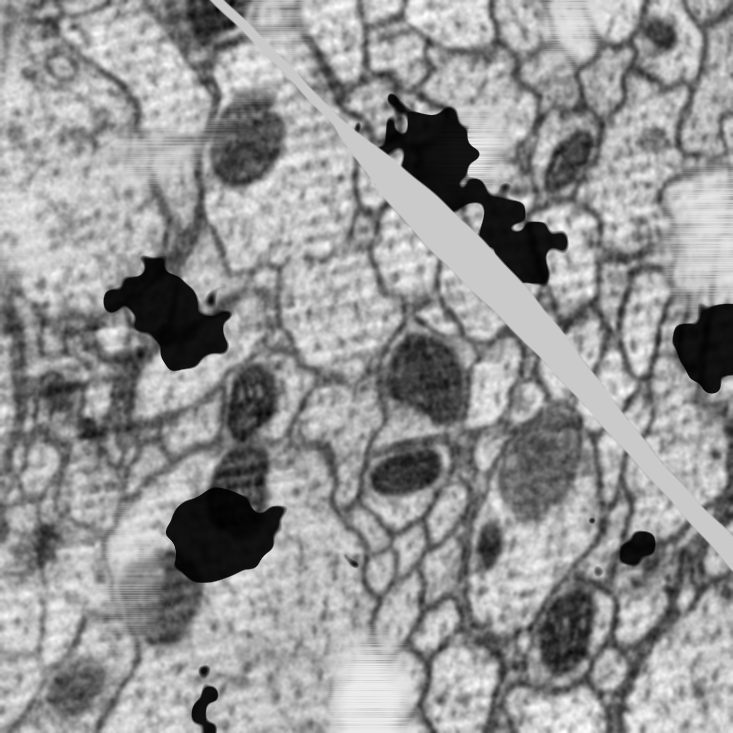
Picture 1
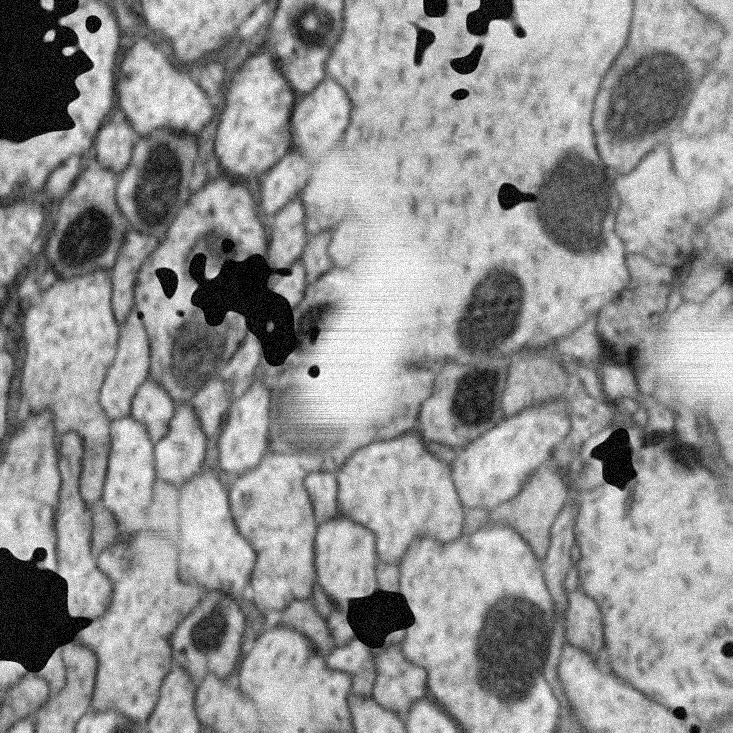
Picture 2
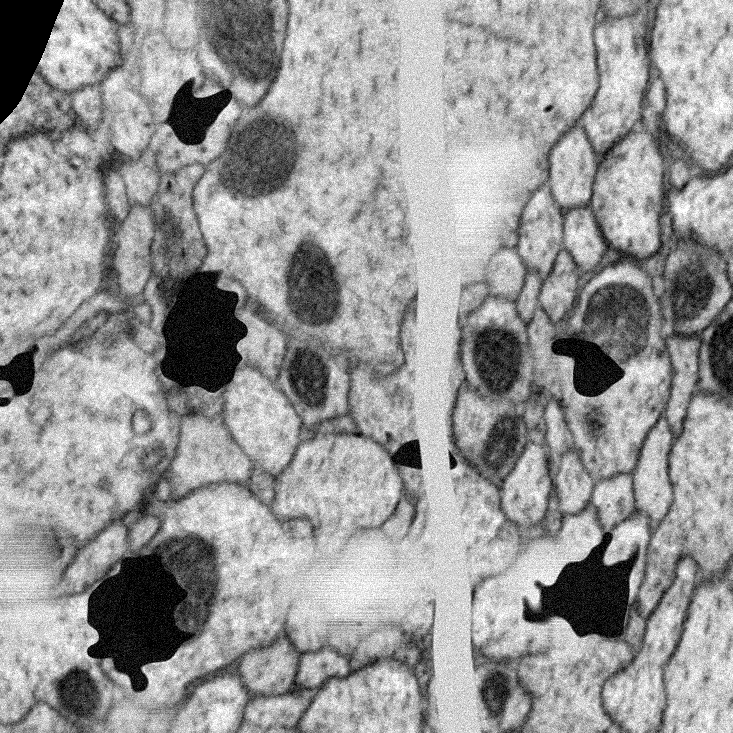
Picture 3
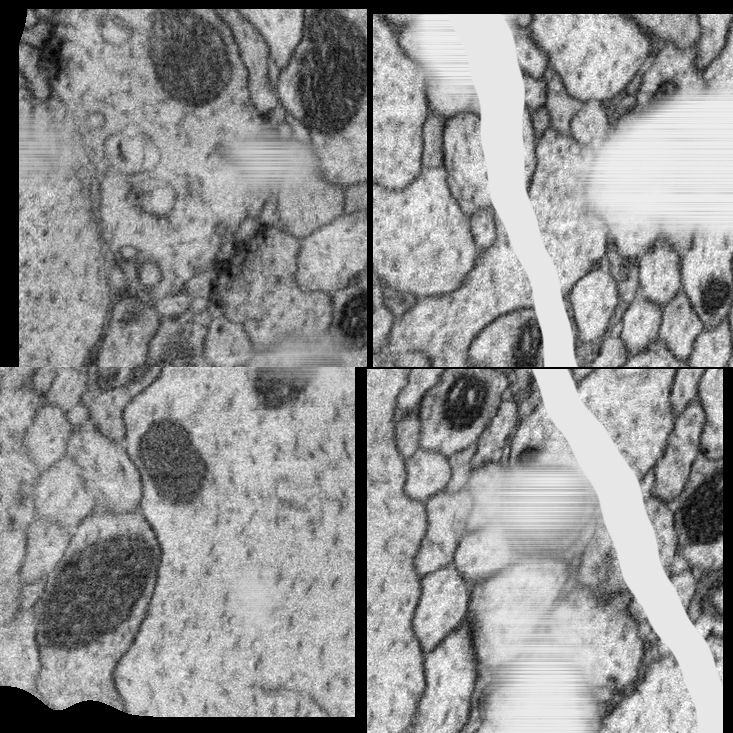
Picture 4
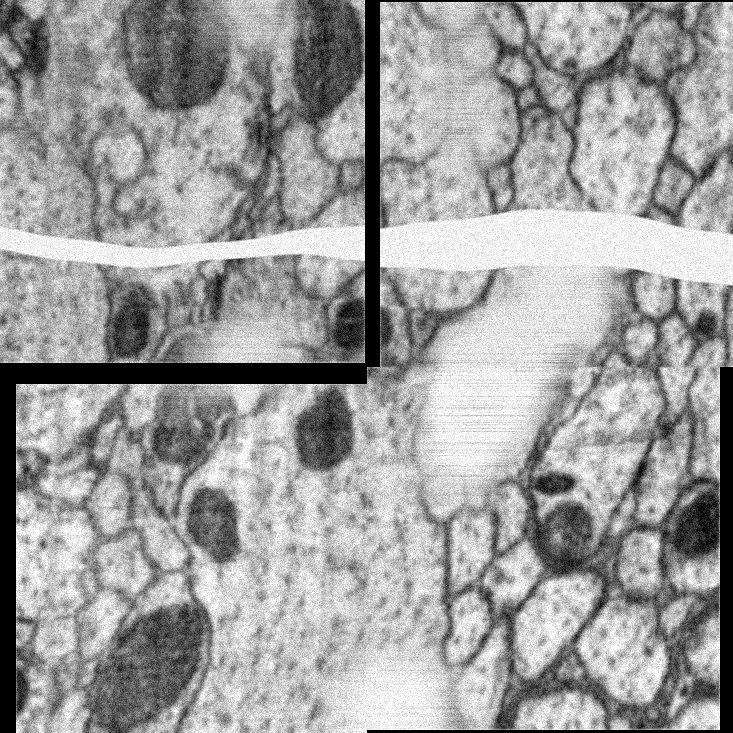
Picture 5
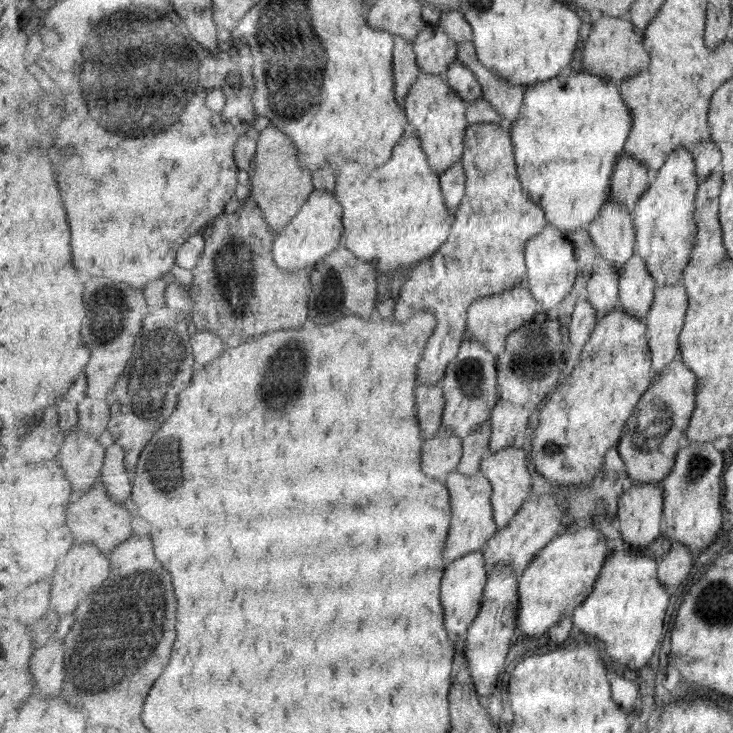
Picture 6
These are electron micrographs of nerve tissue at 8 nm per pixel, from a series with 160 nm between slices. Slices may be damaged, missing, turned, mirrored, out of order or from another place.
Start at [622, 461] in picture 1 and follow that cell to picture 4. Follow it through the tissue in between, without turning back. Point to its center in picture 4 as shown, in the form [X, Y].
[713, 351]

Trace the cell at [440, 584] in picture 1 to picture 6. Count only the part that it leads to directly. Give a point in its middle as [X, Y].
[512, 483]

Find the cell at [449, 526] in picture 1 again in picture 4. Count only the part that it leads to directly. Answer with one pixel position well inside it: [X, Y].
[497, 436]

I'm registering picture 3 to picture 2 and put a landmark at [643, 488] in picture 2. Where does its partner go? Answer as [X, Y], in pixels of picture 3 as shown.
[109, 380]

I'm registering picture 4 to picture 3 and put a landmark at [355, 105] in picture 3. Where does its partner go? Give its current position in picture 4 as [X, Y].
[238, 576]

